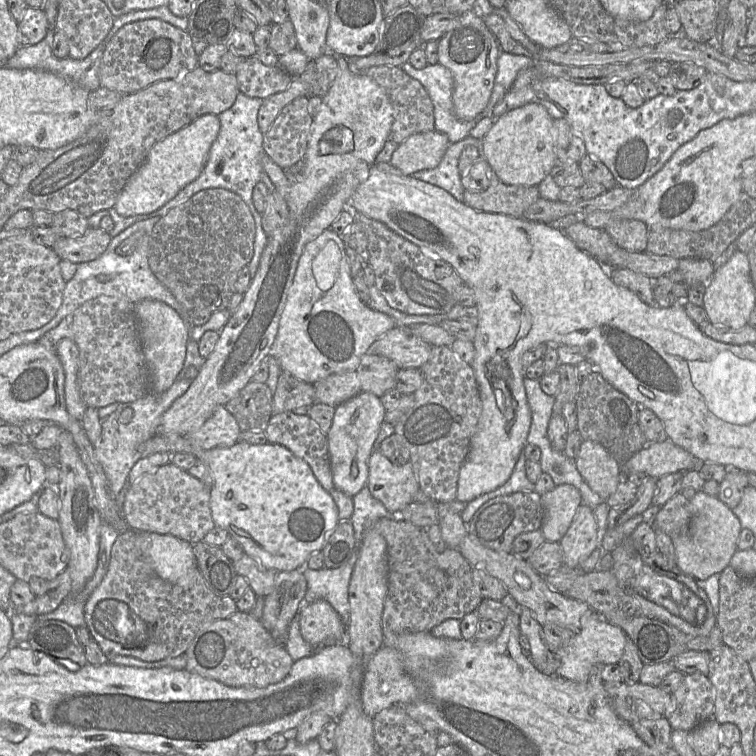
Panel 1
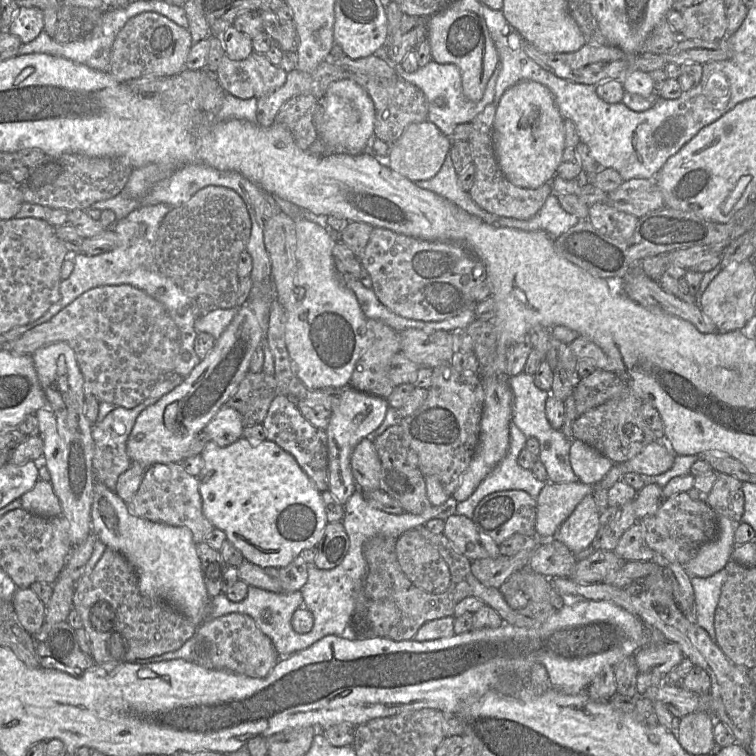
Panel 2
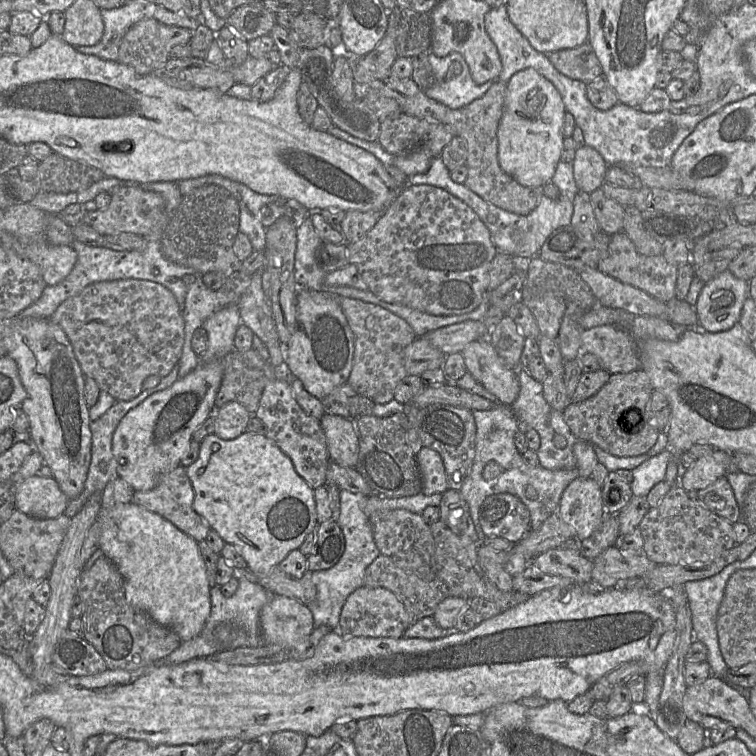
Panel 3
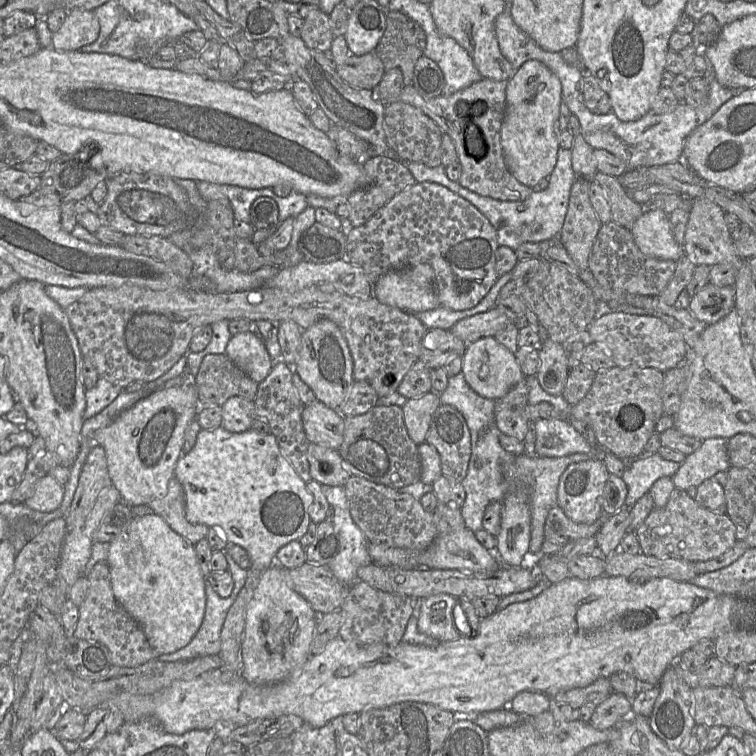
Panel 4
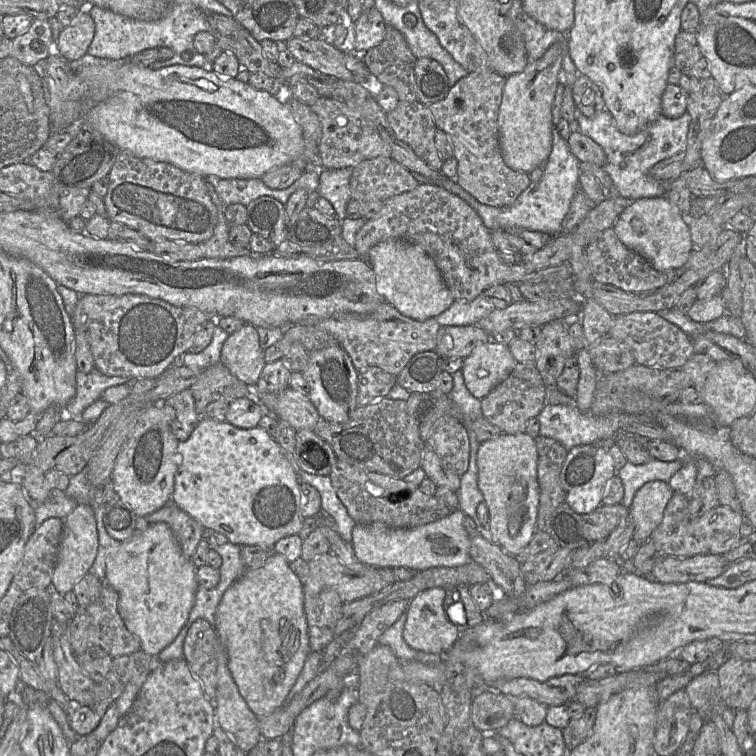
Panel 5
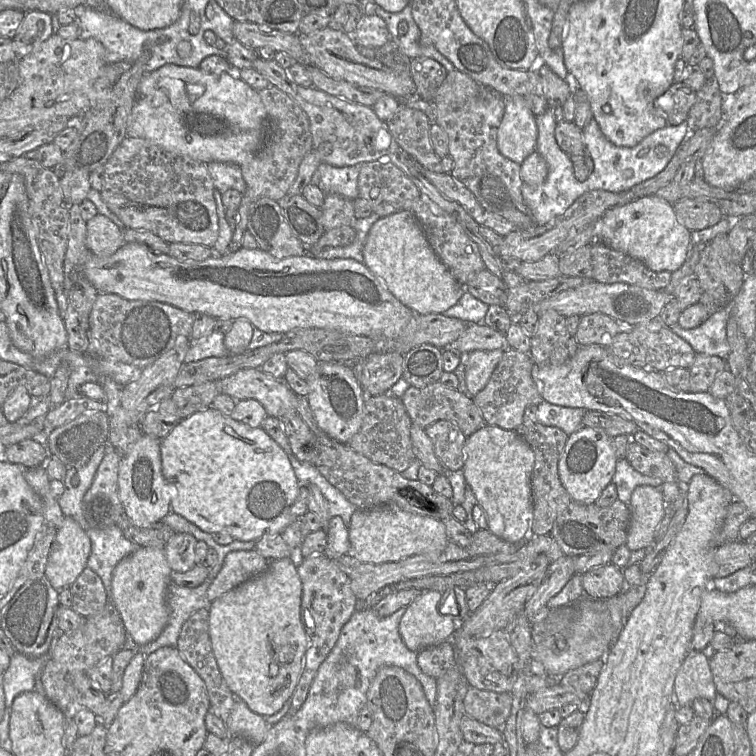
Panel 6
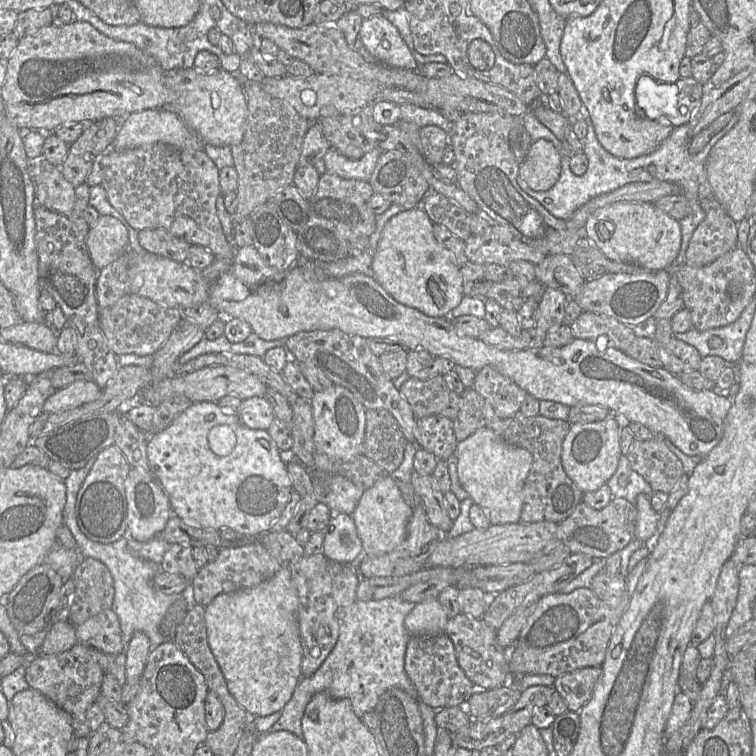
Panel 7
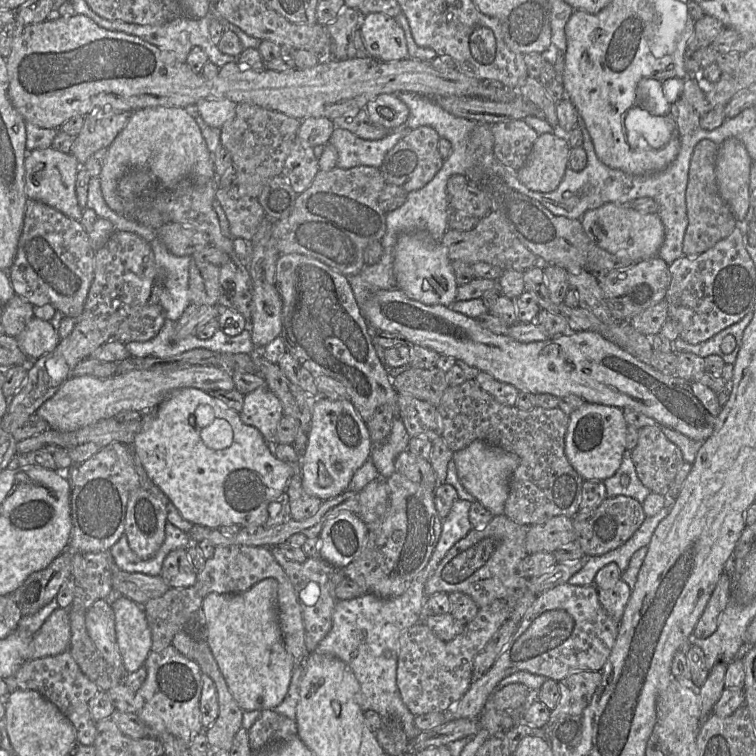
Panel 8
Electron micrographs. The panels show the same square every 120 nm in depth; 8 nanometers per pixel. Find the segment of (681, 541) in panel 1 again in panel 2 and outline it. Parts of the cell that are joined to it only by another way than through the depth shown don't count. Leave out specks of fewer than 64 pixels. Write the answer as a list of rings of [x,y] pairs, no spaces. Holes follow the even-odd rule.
[[[718,515],[716,536],[704,543],[687,563],[683,565],[689,577],[709,577],[720,571],[731,560],[735,546],[734,533],[739,522]]]

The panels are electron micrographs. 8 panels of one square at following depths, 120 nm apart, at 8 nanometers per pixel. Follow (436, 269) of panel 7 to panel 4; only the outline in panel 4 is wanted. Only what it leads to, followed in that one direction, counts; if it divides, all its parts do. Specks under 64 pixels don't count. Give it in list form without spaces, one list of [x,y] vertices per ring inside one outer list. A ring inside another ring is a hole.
[[[427,263],[383,274],[373,285],[373,296],[383,304],[411,314],[440,306],[434,270]]]

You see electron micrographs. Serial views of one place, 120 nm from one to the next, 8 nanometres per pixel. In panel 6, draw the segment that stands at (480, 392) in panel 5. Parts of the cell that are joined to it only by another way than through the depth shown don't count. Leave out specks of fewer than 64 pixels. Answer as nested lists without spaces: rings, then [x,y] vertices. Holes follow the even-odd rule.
[[[501,349],[474,350],[461,354],[461,362],[466,366],[466,386],[471,396],[486,386],[503,354]]]

